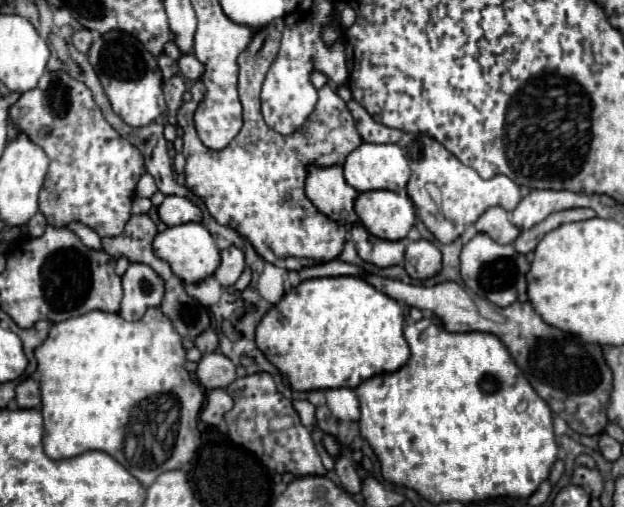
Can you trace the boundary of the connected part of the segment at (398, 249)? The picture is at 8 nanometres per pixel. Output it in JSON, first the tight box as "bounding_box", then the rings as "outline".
{"bounding_box":[351,225,405,267],"outline":[[[363,225],[351,227],[351,237],[357,245],[357,253],[363,261],[373,263],[377,267],[399,265],[405,255],[405,247],[401,241],[383,241],[373,237]]]}

